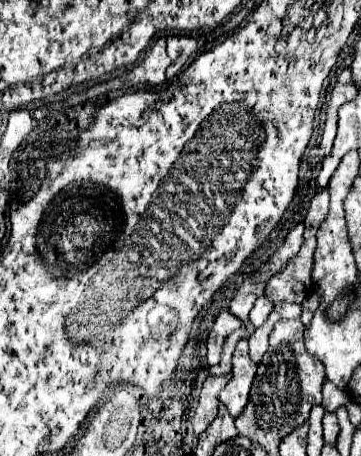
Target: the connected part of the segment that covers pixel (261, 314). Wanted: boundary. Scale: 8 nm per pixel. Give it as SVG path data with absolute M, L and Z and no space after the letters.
M265 294L259 296L259 298L255 300L255 306L253 306L251 314L249 314L249 322L251 322L255 328L259 328L259 326L267 320L267 316L269 316L271 310L273 310L273 302L267 300Z

